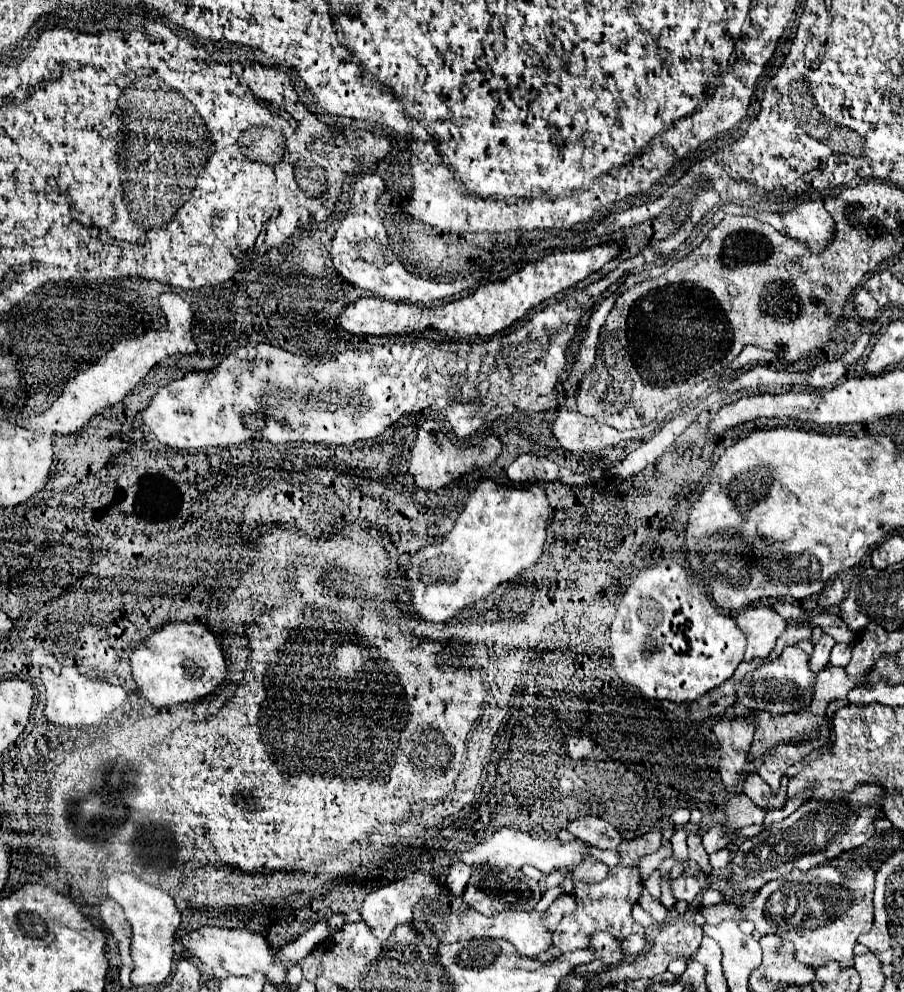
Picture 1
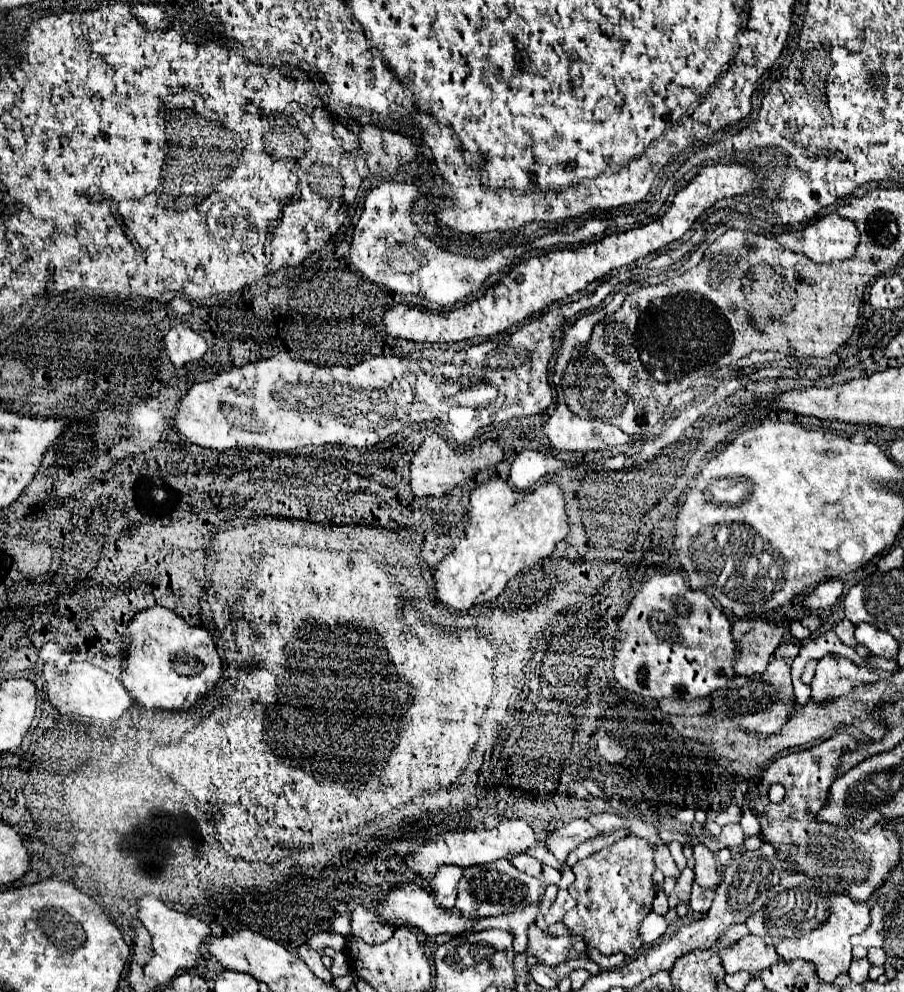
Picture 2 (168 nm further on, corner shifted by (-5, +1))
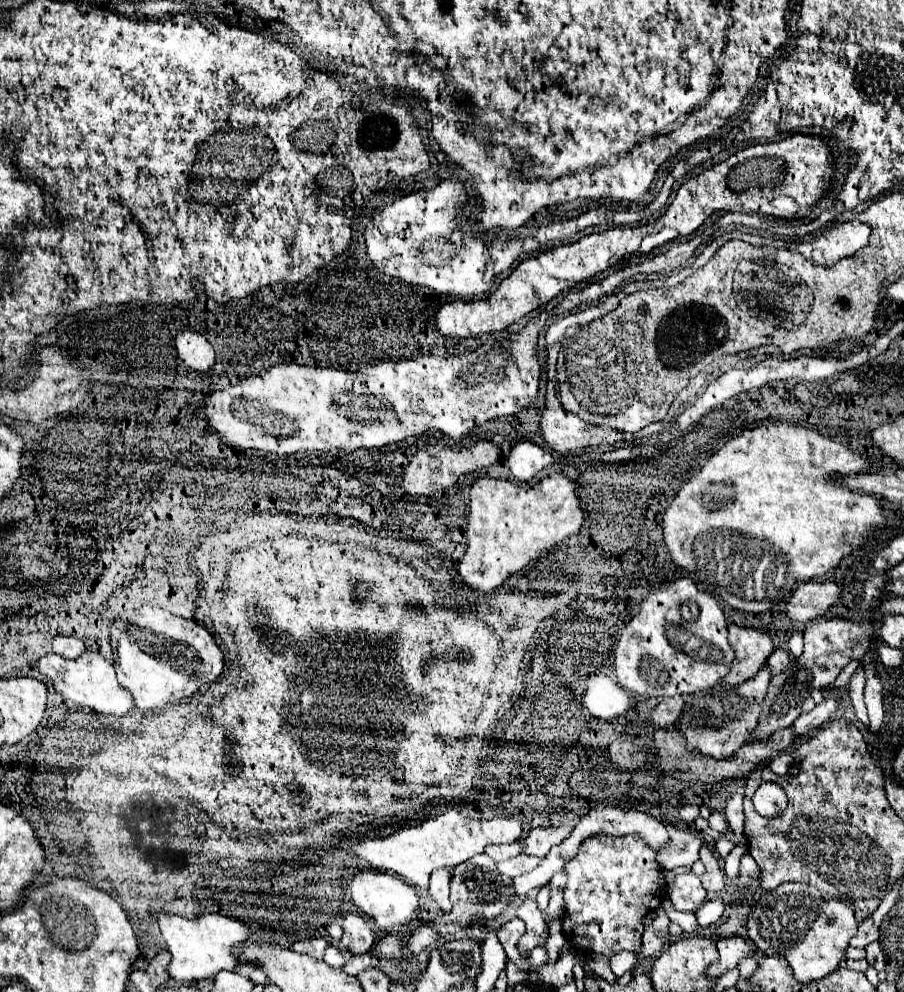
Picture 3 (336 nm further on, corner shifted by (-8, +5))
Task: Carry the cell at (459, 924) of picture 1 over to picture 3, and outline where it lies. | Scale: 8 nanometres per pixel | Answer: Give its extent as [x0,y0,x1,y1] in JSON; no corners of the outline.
[349,870,419,932]

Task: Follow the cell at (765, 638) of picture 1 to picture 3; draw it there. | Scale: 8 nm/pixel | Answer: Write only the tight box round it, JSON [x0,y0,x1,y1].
[723,624,775,686]

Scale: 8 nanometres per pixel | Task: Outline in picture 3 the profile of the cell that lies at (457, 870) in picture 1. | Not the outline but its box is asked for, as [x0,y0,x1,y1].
[429,868,451,912]

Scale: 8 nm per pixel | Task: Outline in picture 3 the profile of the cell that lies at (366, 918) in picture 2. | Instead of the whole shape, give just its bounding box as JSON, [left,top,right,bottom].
[341,914,379,954]

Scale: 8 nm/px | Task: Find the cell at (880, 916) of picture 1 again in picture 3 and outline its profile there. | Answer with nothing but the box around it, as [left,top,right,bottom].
[849,918,879,948]

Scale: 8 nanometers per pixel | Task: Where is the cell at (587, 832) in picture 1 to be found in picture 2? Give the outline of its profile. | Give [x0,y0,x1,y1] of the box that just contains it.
[548,820,602,862]

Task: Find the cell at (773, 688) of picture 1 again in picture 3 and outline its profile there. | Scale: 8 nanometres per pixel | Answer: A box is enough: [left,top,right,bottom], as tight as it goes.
[675,668,771,758]

